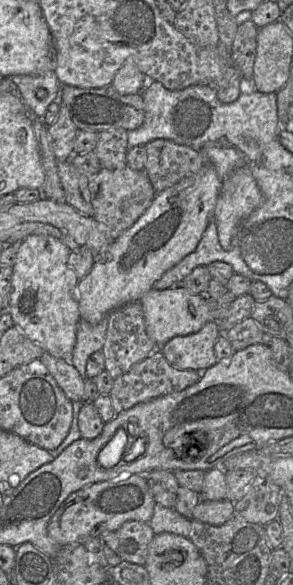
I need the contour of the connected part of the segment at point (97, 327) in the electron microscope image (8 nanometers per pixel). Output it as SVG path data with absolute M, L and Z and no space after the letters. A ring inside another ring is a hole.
M108 316L97 324L80 319L77 327L76 343L69 362L86 380L86 364L88 358L96 351L102 350L108 326Z

